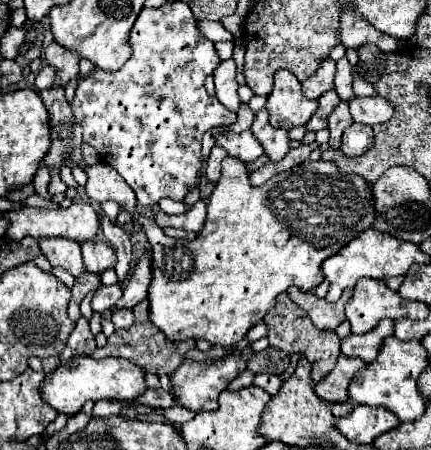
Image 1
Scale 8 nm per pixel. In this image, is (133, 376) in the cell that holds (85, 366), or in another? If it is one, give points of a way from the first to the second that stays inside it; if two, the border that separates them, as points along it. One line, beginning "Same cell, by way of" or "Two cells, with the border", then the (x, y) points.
Same cell, by way of (121, 386)

